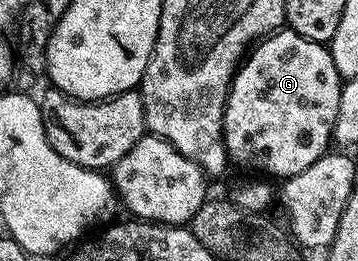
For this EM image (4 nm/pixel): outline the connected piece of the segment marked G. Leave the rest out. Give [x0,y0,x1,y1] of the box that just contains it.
[224,29,342,181]

